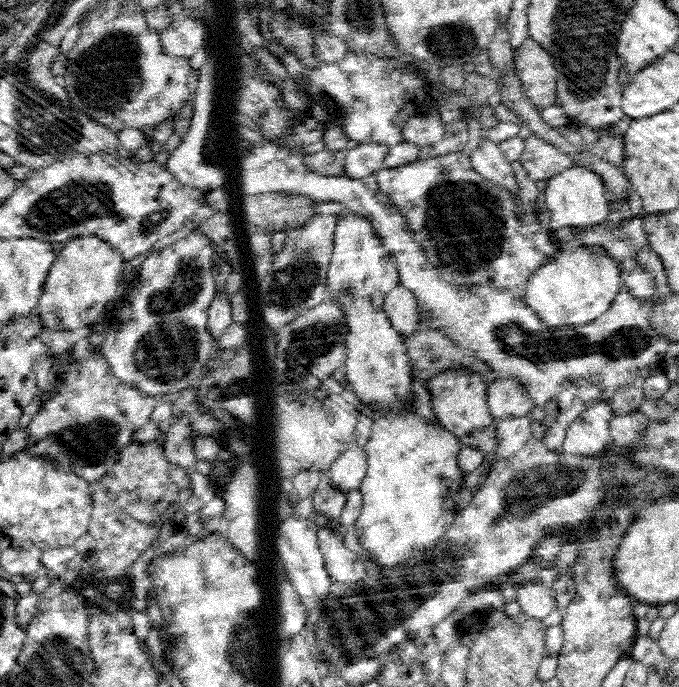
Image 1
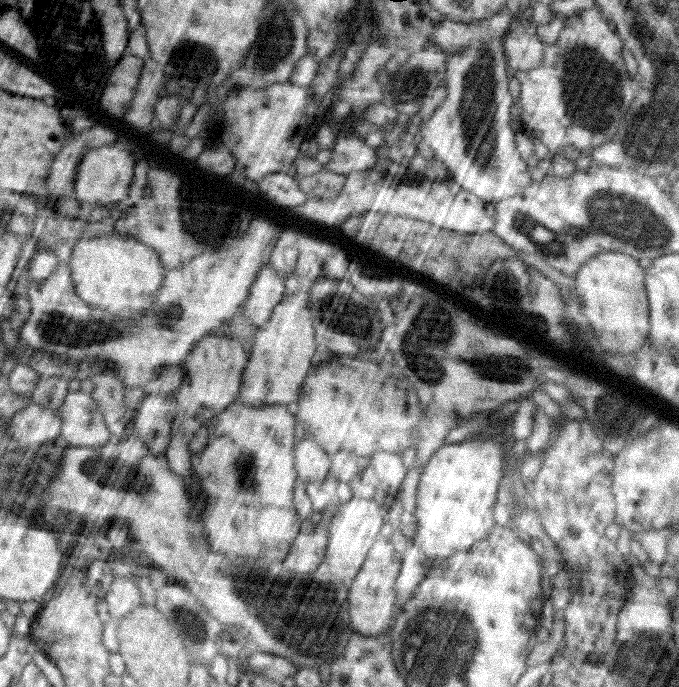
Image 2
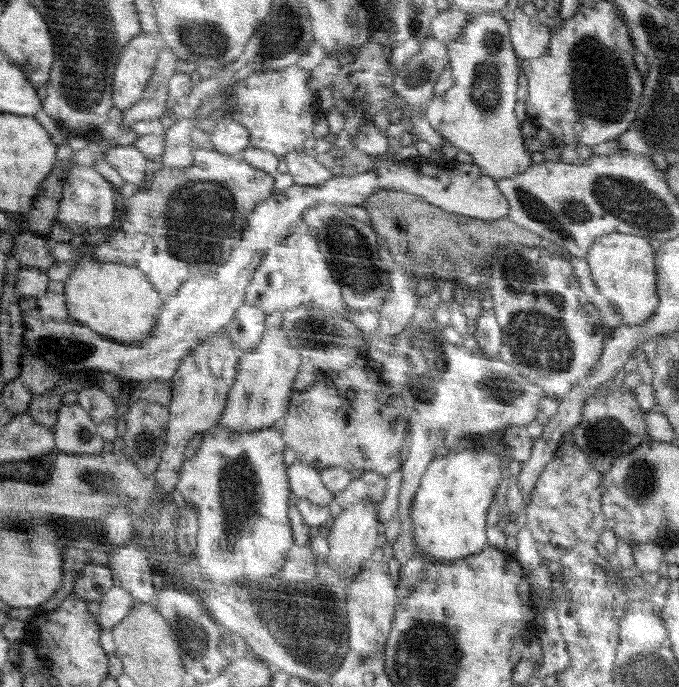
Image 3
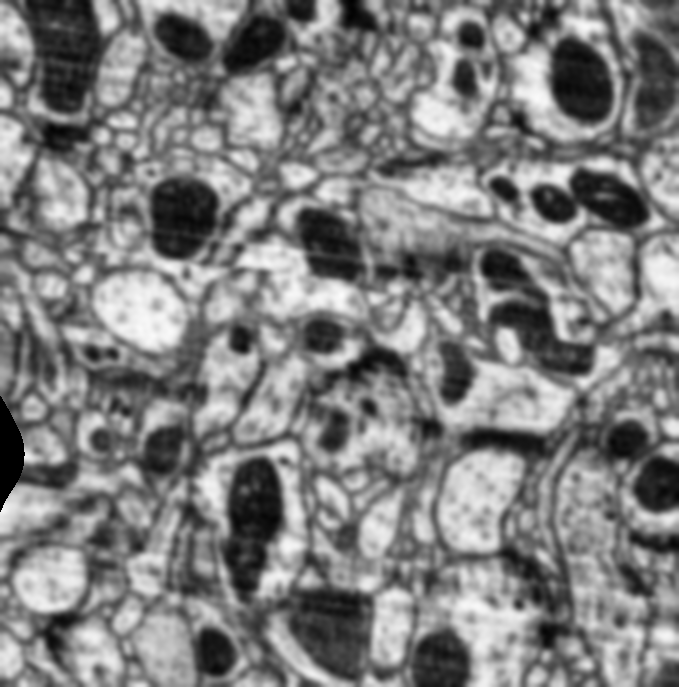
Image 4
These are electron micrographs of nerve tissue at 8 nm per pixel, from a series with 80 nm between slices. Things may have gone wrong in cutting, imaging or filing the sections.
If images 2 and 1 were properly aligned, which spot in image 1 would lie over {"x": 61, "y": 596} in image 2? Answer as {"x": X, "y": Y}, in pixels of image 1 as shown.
{"x": 609, "y": 601}

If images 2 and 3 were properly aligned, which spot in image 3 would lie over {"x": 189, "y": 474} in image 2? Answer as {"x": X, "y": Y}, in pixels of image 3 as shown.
{"x": 183, "y": 484}

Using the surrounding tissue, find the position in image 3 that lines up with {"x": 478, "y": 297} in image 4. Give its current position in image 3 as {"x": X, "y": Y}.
{"x": 497, "y": 300}

